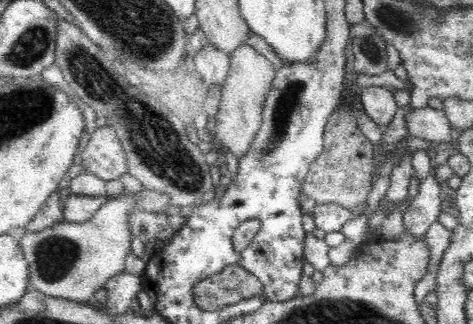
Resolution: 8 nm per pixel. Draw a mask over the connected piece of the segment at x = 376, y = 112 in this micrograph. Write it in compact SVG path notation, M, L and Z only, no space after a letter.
M370 86L361 89L361 104L366 114L381 127L385 127L394 120L399 112L395 96L391 88Z

